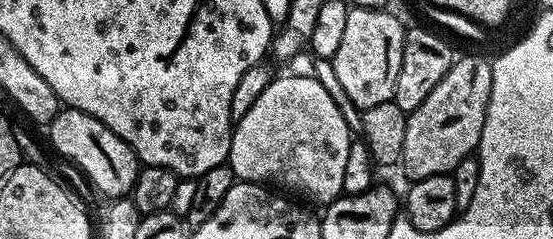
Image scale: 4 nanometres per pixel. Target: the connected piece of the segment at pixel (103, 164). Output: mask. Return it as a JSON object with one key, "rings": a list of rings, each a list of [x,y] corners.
{"rings":[[[69,108],[59,109],[58,114],[52,119],[48,127],[50,133],[50,142],[67,158],[70,162],[75,162],[80,169],[86,173],[86,178],[99,190],[102,194],[107,194],[110,200],[122,199],[127,197],[134,189],[137,182],[140,163],[138,157],[134,154],[134,149],[124,140],[120,140],[120,136],[116,136],[116,132],[112,132],[100,120],[96,120],[91,114],[85,114],[79,110],[71,110]]]}

